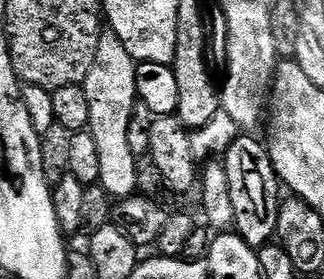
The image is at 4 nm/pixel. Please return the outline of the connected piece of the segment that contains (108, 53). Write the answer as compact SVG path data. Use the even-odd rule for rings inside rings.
M111 31L105 32L100 39L98 55L90 75L84 80L86 99L90 99L90 123L88 129L98 143L98 155L102 158L102 175L98 185L106 190L113 199L131 197L137 192L138 159L130 151L130 127L136 114L138 98L136 95L136 66L138 62Z

